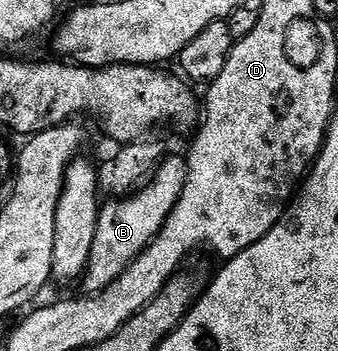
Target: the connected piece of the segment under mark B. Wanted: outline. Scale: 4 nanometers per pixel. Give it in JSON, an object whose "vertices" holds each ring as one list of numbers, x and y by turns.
{"vertices":[[167,155,162,163,158,165,158,169,155,170,153,176,137,192,125,198,111,199,106,202,110,204,103,203,101,205,98,214,98,225,96,226,96,239,92,242,92,254,88,258,86,273,84,273,80,281,81,287,86,287,85,291,87,293,97,294,103,292,108,286,112,286,112,282,116,282,116,278,120,278,120,274,124,274,124,270,128,270,130,263,158,237,164,222,168,218,168,214,172,214,172,210,178,205,178,199,184,190,185,181,185,159,181,155]]}

